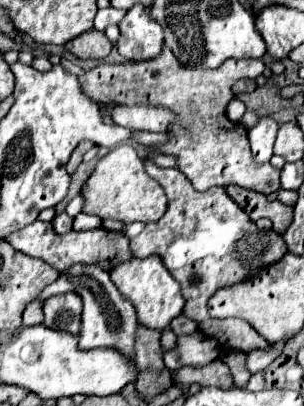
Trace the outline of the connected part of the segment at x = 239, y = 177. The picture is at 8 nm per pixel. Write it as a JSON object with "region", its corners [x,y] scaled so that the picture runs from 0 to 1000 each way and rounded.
{"region":[[[536,116],[530,135],[470,155],[418,155],[418,160],[352,160],[332,155],[299,175],[266,175],[220,145],[201,145],[234,180],[247,180],[266,200],[273,224],[293,244],[319,254],[372,254],[372,259],[530,259],[549,268],[576,268],[589,298],[563,313],[556,347],[523,367],[536,377],[576,382],[589,392],[589,416],[615,431],[648,470],[681,470],[694,461],[747,461],[780,456],[845,475],[898,475],[918,466],[918,416],[891,401],[845,406],[826,392],[813,362],[813,323],[773,303],[760,303],[740,283],[747,254],[766,244],[760,214],[786,195],[845,195],[872,175],[865,145],[747,145],[707,175],[655,175],[609,170],[582,155],[576,135]]]}

